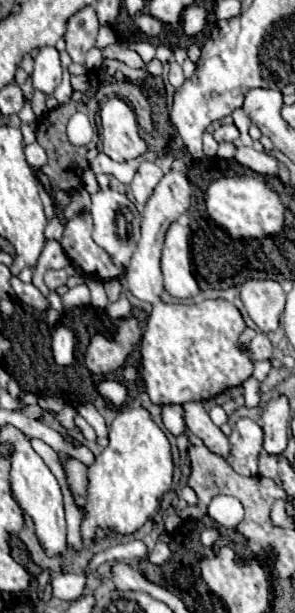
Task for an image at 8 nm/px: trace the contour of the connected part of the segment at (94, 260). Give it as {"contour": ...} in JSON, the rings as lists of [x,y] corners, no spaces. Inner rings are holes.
{"contour":[[[79,214],[67,222],[63,238],[59,240],[69,260],[85,274],[91,274],[99,280],[113,280],[119,274],[119,268],[107,258],[107,252],[95,244],[91,238],[93,222],[89,214]]]}

